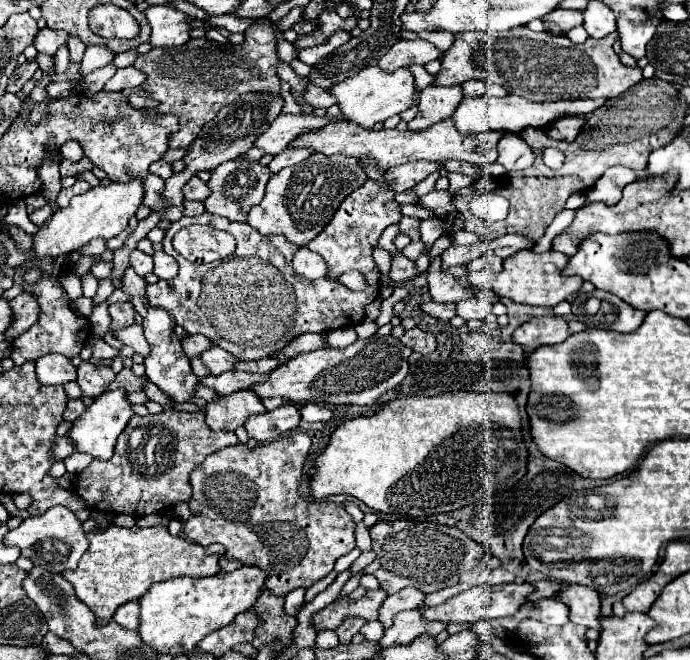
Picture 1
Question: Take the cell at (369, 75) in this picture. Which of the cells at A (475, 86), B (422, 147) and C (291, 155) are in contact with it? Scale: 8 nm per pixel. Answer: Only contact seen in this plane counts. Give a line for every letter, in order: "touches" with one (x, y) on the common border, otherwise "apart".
A: apart
B: touches (358, 124)
C: apart

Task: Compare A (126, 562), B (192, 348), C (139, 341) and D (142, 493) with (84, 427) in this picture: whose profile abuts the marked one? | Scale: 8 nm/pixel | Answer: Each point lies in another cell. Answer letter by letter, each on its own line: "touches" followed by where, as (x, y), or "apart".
A: apart
B: apart
C: apart
D: touches (116, 442)

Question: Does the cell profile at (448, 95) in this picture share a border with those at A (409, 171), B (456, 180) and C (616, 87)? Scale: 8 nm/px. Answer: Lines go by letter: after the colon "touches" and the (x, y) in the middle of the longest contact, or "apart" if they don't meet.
A: apart
B: apart
C: touches (446, 85)

